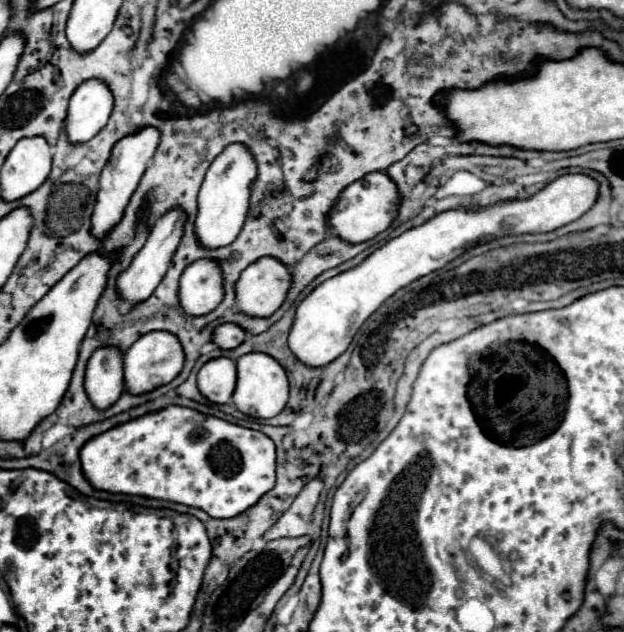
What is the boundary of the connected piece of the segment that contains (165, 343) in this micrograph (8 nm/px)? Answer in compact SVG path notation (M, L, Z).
M150 332L140 336L126 352L124 352L124 388L130 394L146 394L168 382L172 382L184 364L182 346L178 346L178 338L166 332Z

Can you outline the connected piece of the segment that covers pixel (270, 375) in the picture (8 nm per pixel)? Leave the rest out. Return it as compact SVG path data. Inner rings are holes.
M260 352L244 354L236 360L236 370L238 370L238 380L232 402L242 414L252 418L272 418L274 414L282 412L282 406L286 406L286 398L288 398L286 372L272 356Z

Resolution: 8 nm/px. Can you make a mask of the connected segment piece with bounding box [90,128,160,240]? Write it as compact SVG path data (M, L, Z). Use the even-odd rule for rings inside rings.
M144 128L144 130L140 130L140 132L134 134L134 136L122 138L122 140L114 146L110 160L108 160L108 164L104 166L102 174L100 174L100 190L98 190L98 194L96 194L94 212L92 212L92 216L90 216L90 222L92 222L90 234L92 234L94 238L104 240L104 238L112 232L112 228L120 222L120 218L124 216L124 210L126 210L126 206L128 206L128 202L130 202L130 196L134 194L134 190L136 190L136 186L138 186L138 182L140 182L146 166L150 164L150 158L152 158L154 152L156 152L158 142L160 142L158 130L154 130L154 128Z

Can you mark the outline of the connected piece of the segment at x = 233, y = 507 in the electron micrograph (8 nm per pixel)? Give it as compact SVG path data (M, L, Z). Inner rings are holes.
M168 406L160 412L152 412L152 414L146 414L142 418L136 418L136 420L130 420L126 424L120 424L112 430L108 430L106 434L100 434L90 439L80 450L80 461L82 463L82 470L85 478L90 478L92 486L96 490L108 490L108 492L124 492L124 494L138 494L138 496L146 496L146 498L158 498L158 500L170 500L170 502L180 502L180 504L186 504L186 506L194 506L194 508L200 508L204 510L208 516L212 518L234 518L242 512L246 512L250 506L254 506L266 492L270 492L276 484L276 446L274 442L258 432L258 430L250 430L250 428L242 428L242 426L236 426L236 424L230 424L230 422L224 422L220 418L214 418L214 416L206 416L198 410L192 410L192 408L182 408L182 406Z

